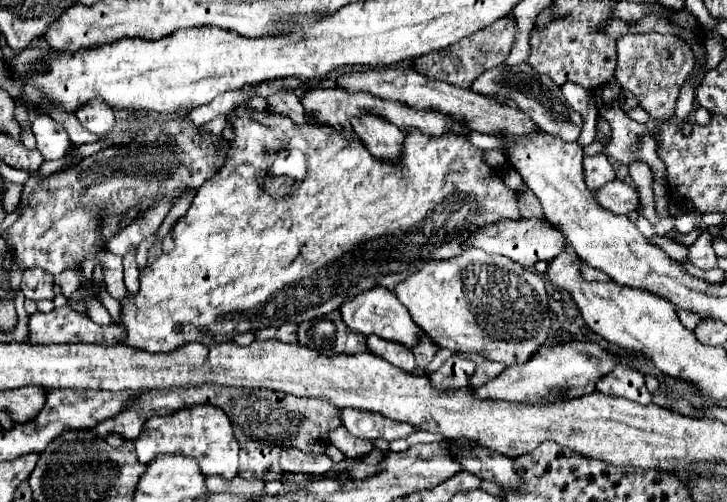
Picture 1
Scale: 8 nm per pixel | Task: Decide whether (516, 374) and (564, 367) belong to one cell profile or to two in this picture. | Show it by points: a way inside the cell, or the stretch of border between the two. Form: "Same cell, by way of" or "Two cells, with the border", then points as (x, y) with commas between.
Same cell, by way of (538, 369)

